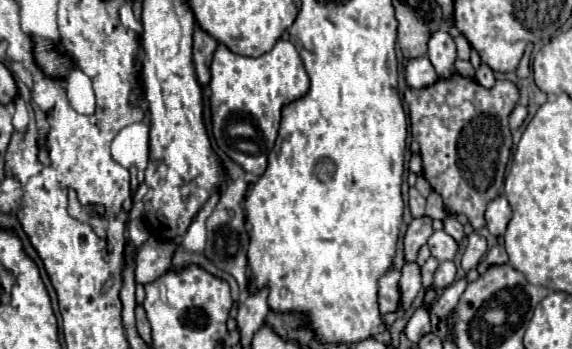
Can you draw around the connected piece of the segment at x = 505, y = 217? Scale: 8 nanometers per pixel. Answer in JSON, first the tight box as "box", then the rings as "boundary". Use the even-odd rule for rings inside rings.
{"box":[486,197,512,237],"boundary":[[[496,197],[492,203],[488,203],[486,227],[494,237],[502,237],[506,233],[510,217],[512,217],[512,209],[504,197]]]}

